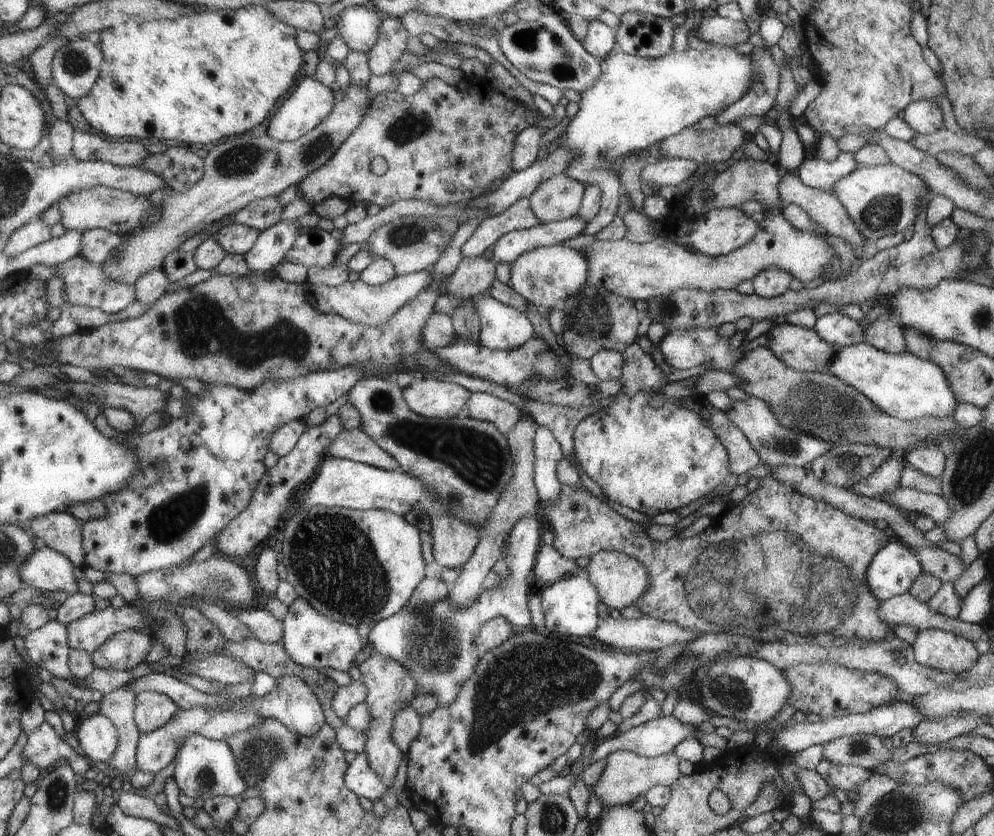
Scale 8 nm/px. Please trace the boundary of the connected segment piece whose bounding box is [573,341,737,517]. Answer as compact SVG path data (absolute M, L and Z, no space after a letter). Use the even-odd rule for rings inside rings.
M636 341L624 351L624 371L619 379L622 383L622 390L615 395L614 403L610 404L608 408L596 412L596 414L584 418L574 432L574 462L578 462L582 470L590 477L589 481L597 483L602 489L604 496L609 500L648 515L648 517L654 517L659 513L673 512L692 504L692 502L698 502L702 498L706 498L707 502L712 502L724 499L724 496L729 495L737 486L737 476L730 471L729 462L731 458L729 450L725 448L723 442L713 431L713 428L707 425L703 416L696 409L690 409L683 403L679 403L678 399L674 400L674 398L668 398L668 396L660 394L660 389L668 384L667 375L656 364L651 354L644 352Z

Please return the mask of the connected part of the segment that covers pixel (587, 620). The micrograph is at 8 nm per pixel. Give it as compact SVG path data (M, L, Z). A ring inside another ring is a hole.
M567 575L554 583L541 587L542 609L548 631L560 636L588 636L596 631L600 622L598 606L601 594L596 585L586 575Z

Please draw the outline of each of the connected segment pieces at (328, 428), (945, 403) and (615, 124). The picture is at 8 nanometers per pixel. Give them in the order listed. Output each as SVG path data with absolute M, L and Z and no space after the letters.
M338 413L328 416L320 425L308 425L297 446L288 455L279 457L275 466L269 470L267 468L265 476L262 476L259 486L253 493L249 507L219 535L218 551L229 556L244 556L256 544L263 542L266 534L276 526L276 522L279 522L278 518L288 510L288 502L294 488L304 480L308 482L308 478L312 478L312 472L316 472L316 466L324 450L327 450L344 428L343 420Z
M865 341L840 348L828 373L852 386L869 399L881 412L899 420L912 421L925 417L939 420L952 417L960 402L940 365L933 364L907 351L890 353L876 349Z
M718 45L710 46L710 48L706 48L704 51L698 50L684 50L684 52L678 52L676 50L671 50L667 54L664 54L662 57L654 58L641 58L636 57L623 51L614 51L606 56L605 59L601 60L602 64L602 77L596 80L596 83L593 86L590 86L584 93L581 94L582 100L580 100L579 106L580 109L578 113L572 120L570 120L570 124L566 131L559 136L555 142L564 147L570 147L575 151L579 152L579 156L569 165L569 168L566 170L566 175L568 177L572 177L576 181L581 181L586 185L599 185L602 190L602 199L601 199L601 206L599 209L598 214L596 214L595 218L587 222L587 226L583 229L582 234L584 235L596 235L600 230L606 228L612 223L612 220L616 218L618 206L620 203L620 197L624 192L621 182L619 181L618 176L615 173L610 172L609 165L619 158L620 156L626 155L627 153L634 153L644 151L648 146L651 146L653 143L657 141L664 141L668 139L670 136L678 134L678 132L684 131L688 127L692 127L697 122L701 121L703 118L707 116L714 116L718 112L726 111L726 108L729 108L732 104L738 103L750 90L752 84L756 82L756 66L754 66L754 60L752 60L751 54L746 56L746 54L742 54L742 52L738 52L733 47L726 47L725 45Z

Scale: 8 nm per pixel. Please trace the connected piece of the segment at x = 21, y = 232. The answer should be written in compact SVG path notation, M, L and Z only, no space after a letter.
M37 218L35 221L22 228L18 228L12 236L10 242L4 250L4 254L9 256L19 256L30 248L39 246L40 244L49 242L52 239L51 226L49 226L44 218Z

